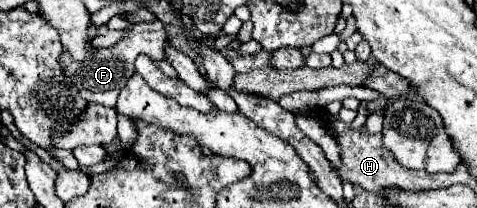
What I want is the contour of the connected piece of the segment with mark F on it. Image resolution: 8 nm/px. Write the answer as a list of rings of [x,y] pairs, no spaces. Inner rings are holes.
[[[147,21],[147,23],[135,23],[125,29],[127,33],[117,41],[113,47],[99,47],[93,49],[93,55],[87,57],[83,63],[73,61],[73,57],[67,53],[67,49],[61,53],[59,63],[63,65],[65,77],[71,79],[77,85],[79,95],[87,103],[99,103],[105,107],[115,107],[119,91],[127,85],[127,81],[135,73],[134,61],[137,55],[147,55],[153,61],[165,59],[165,43],[167,43],[167,33],[161,21]]]

